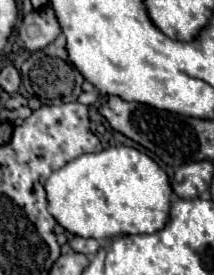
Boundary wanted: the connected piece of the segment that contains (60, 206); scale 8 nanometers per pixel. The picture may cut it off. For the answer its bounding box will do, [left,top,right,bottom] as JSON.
[45,146,171,238]

